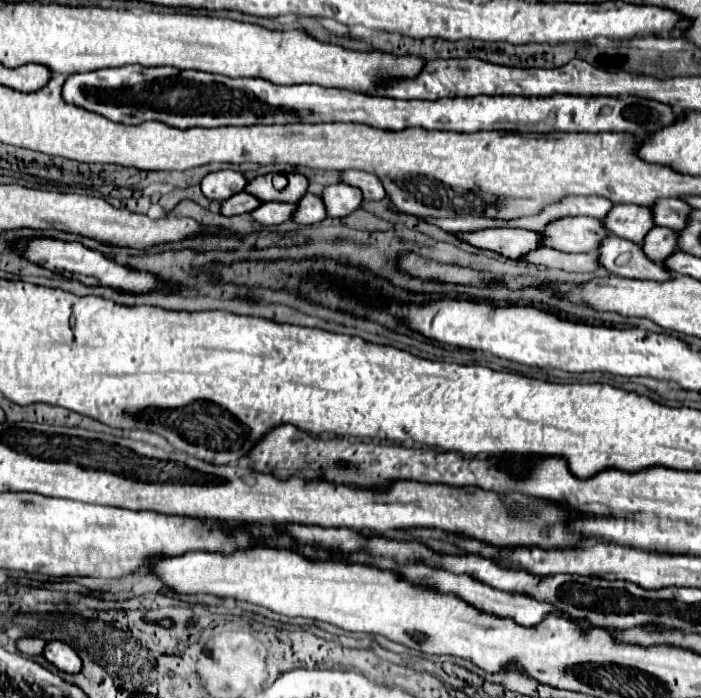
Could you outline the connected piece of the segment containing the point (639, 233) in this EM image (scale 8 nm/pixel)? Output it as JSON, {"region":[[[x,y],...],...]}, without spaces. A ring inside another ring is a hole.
{"region":[[[613,206],[603,218],[603,226],[625,240],[643,242],[643,236],[653,228],[653,214],[647,206]]]}

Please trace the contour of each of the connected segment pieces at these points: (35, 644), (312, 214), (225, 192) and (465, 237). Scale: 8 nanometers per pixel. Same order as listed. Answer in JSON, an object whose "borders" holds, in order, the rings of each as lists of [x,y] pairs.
{"borders":[[[[23,638],[17,642],[17,648],[19,648],[19,652],[23,652],[27,656],[41,656],[45,644],[47,642],[41,638]]],[[[305,194],[299,202],[297,202],[297,210],[293,212],[293,222],[301,224],[301,226],[311,226],[317,224],[325,218],[325,208],[321,206],[321,198],[315,194]]],[[[219,170],[211,172],[201,180],[201,192],[209,200],[225,200],[245,188],[247,180],[241,172],[235,170]]],[[[485,228],[469,234],[455,234],[461,242],[467,242],[481,250],[491,250],[507,258],[519,260],[529,250],[541,246],[541,238],[535,232],[521,228]]]]}

